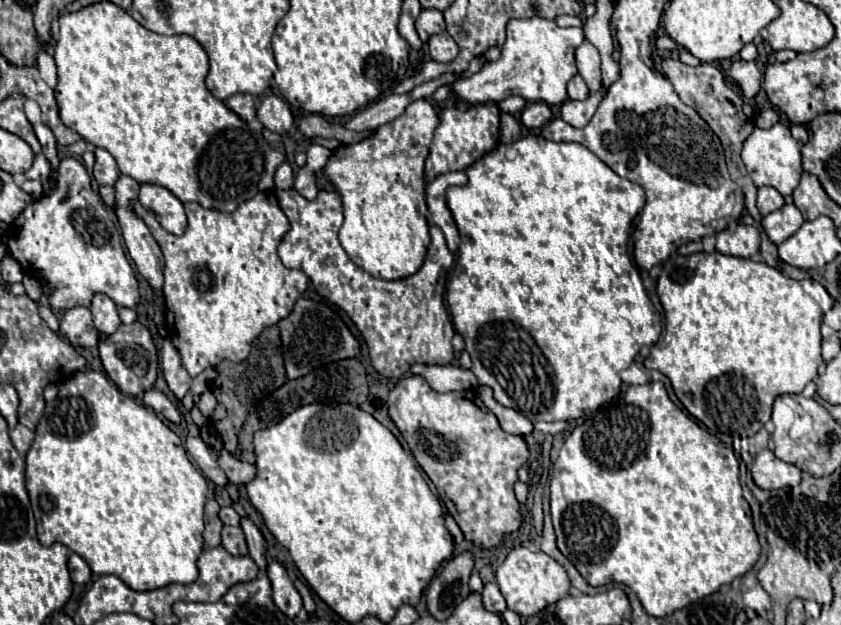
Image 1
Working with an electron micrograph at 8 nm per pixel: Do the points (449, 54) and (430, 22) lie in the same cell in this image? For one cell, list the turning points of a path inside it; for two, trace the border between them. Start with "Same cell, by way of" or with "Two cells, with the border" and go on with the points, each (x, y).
Two cells, with the border (425, 45), (428, 43), (428, 40), (432, 36), (435, 36), (436, 34), (441, 34), (442, 32), (446, 31)

